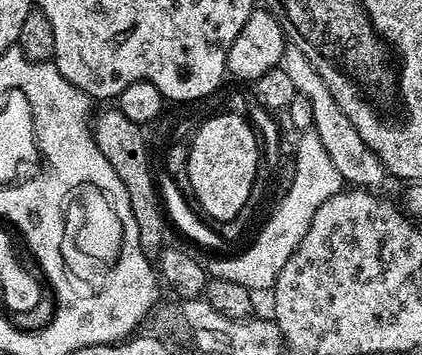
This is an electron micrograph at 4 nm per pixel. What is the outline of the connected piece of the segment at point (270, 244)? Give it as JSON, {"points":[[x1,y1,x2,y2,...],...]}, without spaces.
{"points":[[315,129,299,133,296,139,296,148,293,151,296,162,295,176,289,179,288,190,275,206,256,240,246,250,232,258,220,258,207,263,206,272,211,279,224,278,228,282,246,286,253,292,269,291,276,283,282,267,289,261,290,254,306,236,319,206,343,189,344,181]]}

